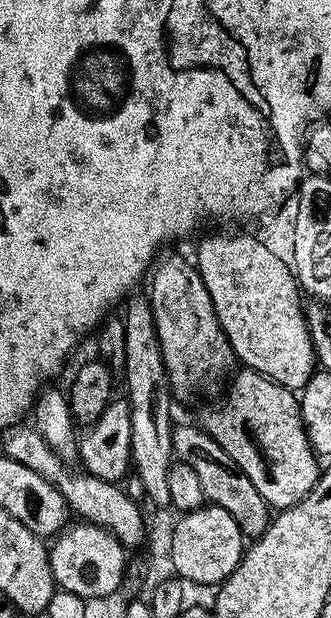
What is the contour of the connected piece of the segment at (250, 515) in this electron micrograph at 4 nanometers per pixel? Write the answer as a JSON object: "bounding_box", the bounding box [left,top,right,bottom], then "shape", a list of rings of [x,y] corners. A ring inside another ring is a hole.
{"bounding_box":[171,424,269,537],"shape":[[[187,424],[181,425],[180,428],[179,425],[172,427],[171,451],[182,463],[193,466],[198,480],[201,481],[204,497],[221,510],[229,510],[244,537],[260,536],[267,529],[269,509],[261,494],[257,494],[257,486],[253,486],[249,478],[245,478],[245,474],[236,466],[233,458],[225,454],[222,446],[206,430],[199,426],[190,428]]]}

